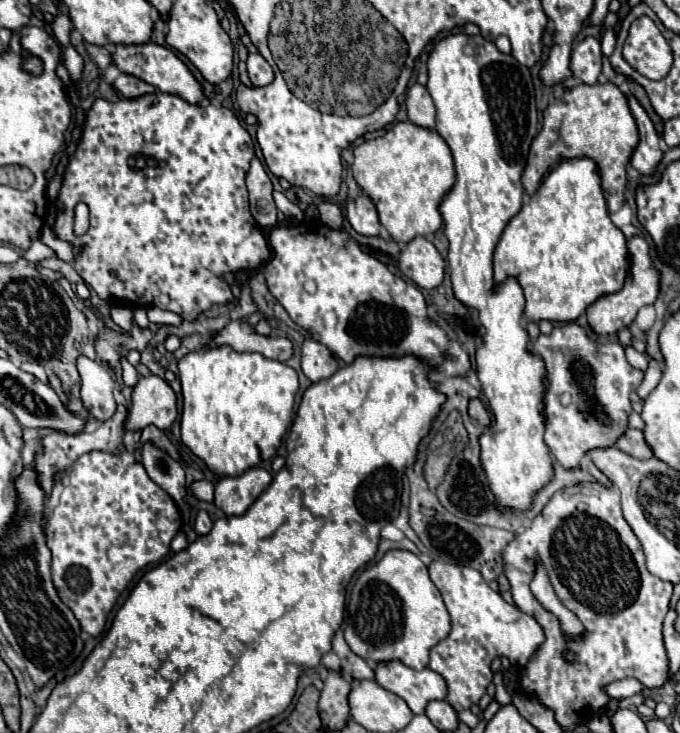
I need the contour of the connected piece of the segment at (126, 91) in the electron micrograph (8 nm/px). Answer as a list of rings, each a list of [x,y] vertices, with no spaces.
[[[120,73],[116,77],[114,89],[126,99],[136,99],[136,97],[142,97],[146,93],[154,93],[156,91],[154,85],[148,85],[146,81],[138,79],[138,77],[132,77],[132,75],[126,75],[126,73]]]

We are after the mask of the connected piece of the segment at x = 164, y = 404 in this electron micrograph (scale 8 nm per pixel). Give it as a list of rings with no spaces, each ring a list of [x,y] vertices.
[[[158,375],[140,377],[132,391],[132,411],[126,419],[126,429],[140,431],[154,423],[160,429],[168,429],[178,415],[176,393]]]

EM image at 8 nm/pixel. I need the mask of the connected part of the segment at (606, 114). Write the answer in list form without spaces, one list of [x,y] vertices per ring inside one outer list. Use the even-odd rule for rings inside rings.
[[[596,83],[596,85],[576,85],[566,89],[560,99],[544,111],[542,131],[530,145],[528,163],[522,175],[522,183],[528,195],[540,187],[544,175],[564,157],[592,157],[600,163],[602,189],[610,213],[618,211],[624,205],[626,191],[626,165],[638,145],[638,127],[628,107],[628,97],[614,83]]]

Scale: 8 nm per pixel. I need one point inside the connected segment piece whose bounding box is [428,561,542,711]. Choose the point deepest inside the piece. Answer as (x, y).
(484, 626)

